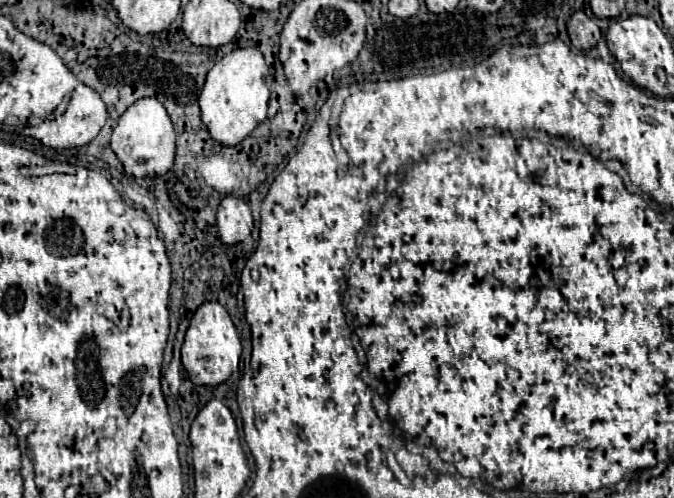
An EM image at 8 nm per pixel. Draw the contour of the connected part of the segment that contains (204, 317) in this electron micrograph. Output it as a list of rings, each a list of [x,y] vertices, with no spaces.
[[[205,302],[197,308],[195,316],[185,334],[185,342],[181,348],[181,360],[193,384],[217,386],[225,382],[234,372],[235,365],[240,362],[242,345],[235,324],[231,322],[227,310],[219,302]]]

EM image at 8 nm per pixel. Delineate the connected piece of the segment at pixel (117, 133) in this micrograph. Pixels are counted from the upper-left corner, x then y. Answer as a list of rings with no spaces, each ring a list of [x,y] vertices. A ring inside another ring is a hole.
[[[141,98],[121,114],[111,136],[111,148],[125,166],[127,174],[135,178],[161,176],[173,168],[175,138],[173,122],[163,104],[157,98]]]

